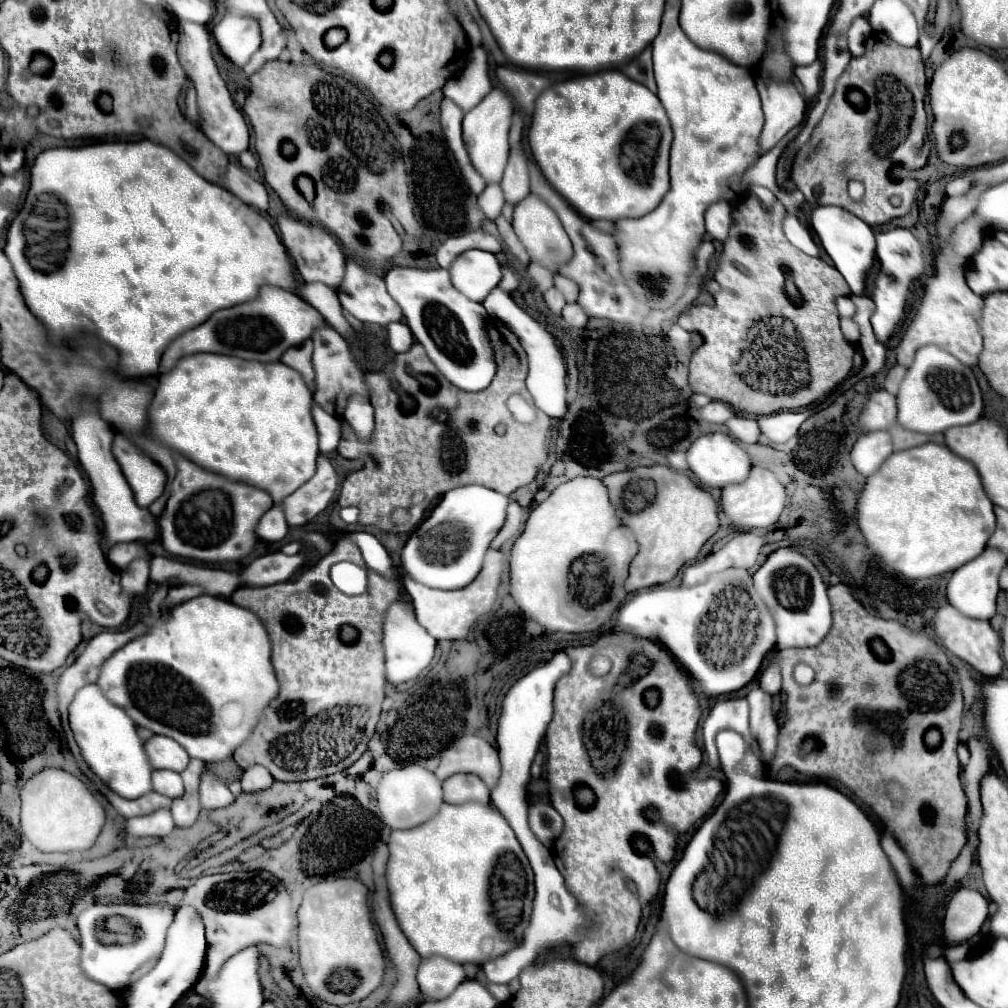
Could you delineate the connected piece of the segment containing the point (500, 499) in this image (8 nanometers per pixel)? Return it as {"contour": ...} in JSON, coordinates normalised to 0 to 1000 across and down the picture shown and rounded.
{"contour":[[[459,481],[443,487],[398,545],[400,566],[430,584],[457,584],[465,580],[477,566],[481,547],[501,517],[503,501],[505,493],[479,481]]]}

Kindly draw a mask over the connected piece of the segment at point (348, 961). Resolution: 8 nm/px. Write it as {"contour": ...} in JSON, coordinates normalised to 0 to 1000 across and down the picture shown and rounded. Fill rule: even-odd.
{"contour":[[[320,872],[307,880],[295,904],[297,955],[303,975],[313,989],[326,997],[346,997],[362,991],[376,979],[382,949],[368,918],[364,880],[354,872]]]}

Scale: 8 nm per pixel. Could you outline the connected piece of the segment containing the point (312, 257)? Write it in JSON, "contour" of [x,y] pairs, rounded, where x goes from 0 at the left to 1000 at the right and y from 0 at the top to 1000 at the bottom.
{"contour":[[[285,213],[277,215],[275,223],[281,233],[281,243],[291,253],[299,275],[305,281],[318,279],[318,281],[326,283],[328,287],[334,287],[334,281],[338,281],[338,273],[342,271],[342,253],[338,249],[338,243],[334,241],[334,237],[328,235],[320,225],[309,225],[291,215],[285,215]]]}

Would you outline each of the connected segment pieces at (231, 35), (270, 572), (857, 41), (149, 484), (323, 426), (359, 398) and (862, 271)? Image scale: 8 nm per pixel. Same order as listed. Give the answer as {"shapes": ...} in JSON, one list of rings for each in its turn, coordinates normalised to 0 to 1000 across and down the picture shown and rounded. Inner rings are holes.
{"shapes":[[[[223,15],[217,23],[209,29],[213,43],[217,45],[219,53],[237,68],[241,68],[249,55],[259,45],[259,35],[253,19]]],[[[279,547],[255,553],[241,564],[241,580],[273,580],[289,574],[301,563],[301,551],[283,551]]],[[[850,17],[844,23],[844,27],[840,31],[840,39],[842,39],[842,51],[844,51],[846,57],[856,55],[856,51],[858,51],[858,39],[862,37],[862,33],[864,33],[864,27],[862,27],[858,17]]],[[[116,430],[112,438],[112,451],[134,491],[138,503],[148,503],[154,495],[160,493],[164,485],[166,471],[164,467],[150,457],[140,445],[136,445],[124,432]]],[[[338,418],[336,420],[313,420],[316,430],[316,447],[320,451],[330,449],[338,436]]],[[[348,392],[340,416],[350,424],[356,436],[366,436],[370,428],[370,404],[362,392]]],[[[814,203],[805,209],[805,225],[814,237],[816,247],[824,255],[828,267],[836,273],[840,283],[844,285],[846,293],[856,293],[858,289],[858,273],[866,263],[868,257],[868,235],[860,221],[856,221],[852,215],[842,211],[840,207],[828,205],[828,203]]]]}

